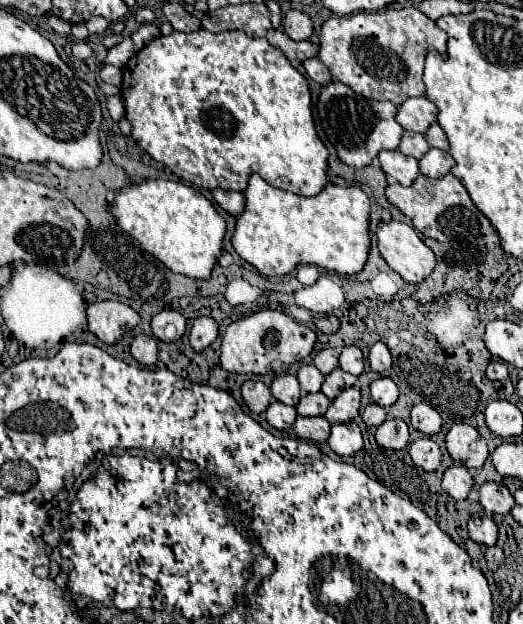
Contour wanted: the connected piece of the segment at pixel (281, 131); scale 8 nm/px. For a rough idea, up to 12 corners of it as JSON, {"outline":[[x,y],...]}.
{"outline":[[264,37],[124,65],[132,139],[202,189],[318,195],[306,77]]}

